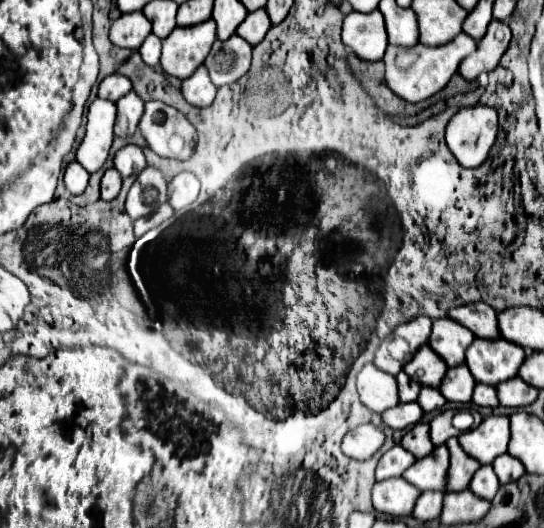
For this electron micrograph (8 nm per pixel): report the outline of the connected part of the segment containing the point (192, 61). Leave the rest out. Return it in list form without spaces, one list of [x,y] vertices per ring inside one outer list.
[[[212,19],[192,27],[176,27],[162,41],[160,65],[164,73],[178,79],[190,77],[198,69],[198,65],[204,63],[214,41],[216,25]]]

